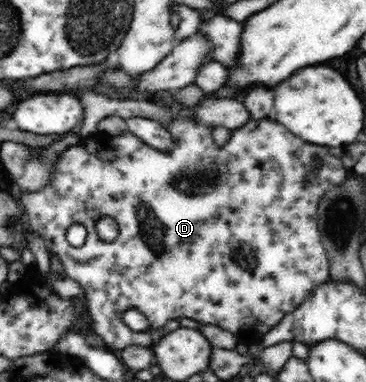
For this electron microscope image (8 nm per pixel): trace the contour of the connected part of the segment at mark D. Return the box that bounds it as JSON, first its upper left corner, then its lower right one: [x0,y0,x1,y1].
[19,104,348,352]

